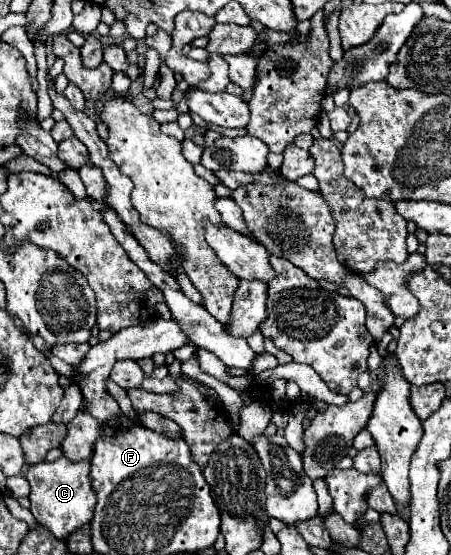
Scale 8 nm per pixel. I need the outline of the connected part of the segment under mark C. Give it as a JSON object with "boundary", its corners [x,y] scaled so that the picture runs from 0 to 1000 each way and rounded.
{"boundary":[[[131,823],[122,831],[91,831],[60,849],[60,867],[69,874],[69,924],[82,942],[104,950],[126,971],[149,971],[171,950],[184,950],[202,939],[206,917],[215,910],[215,888],[197,870],[197,831],[153,831]]]}

